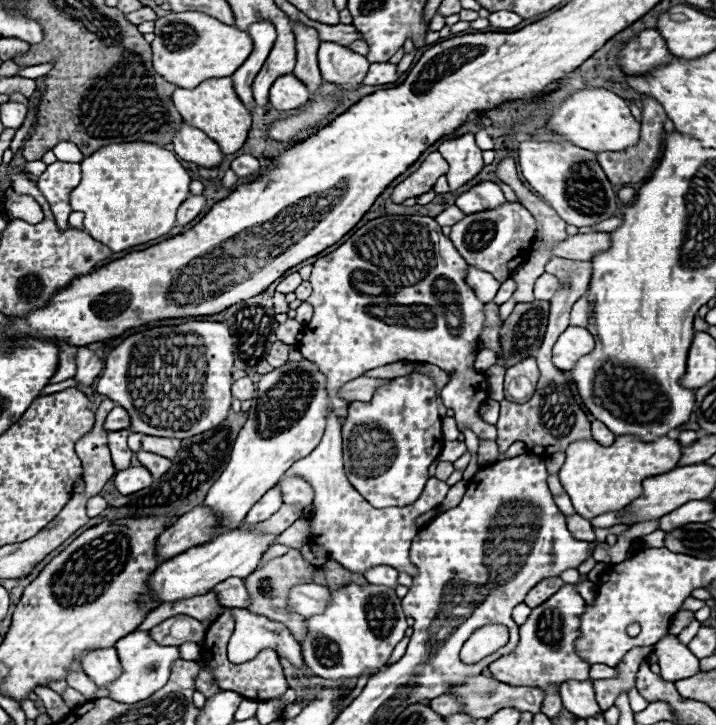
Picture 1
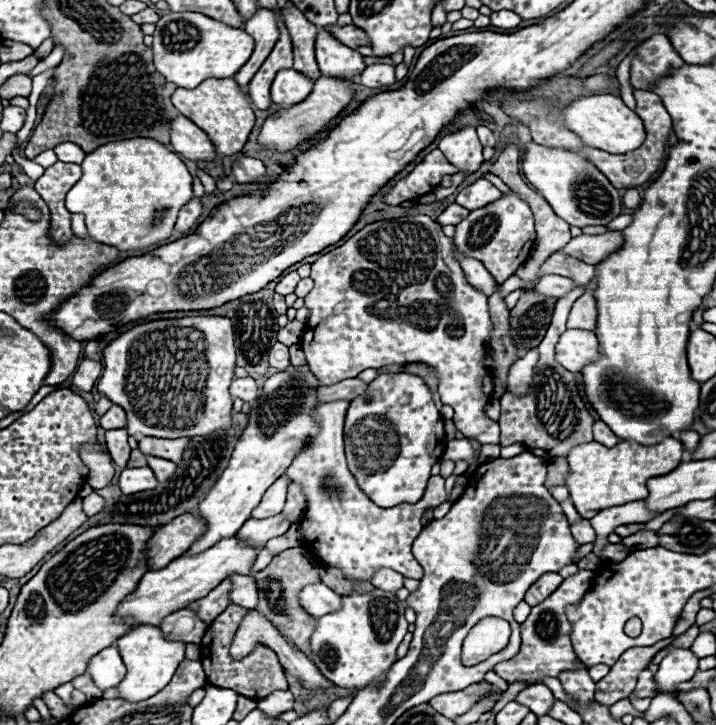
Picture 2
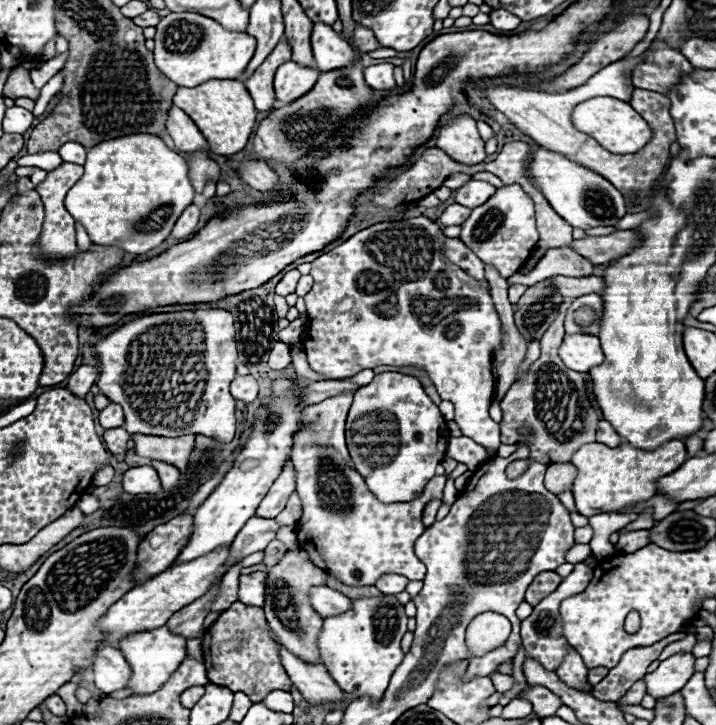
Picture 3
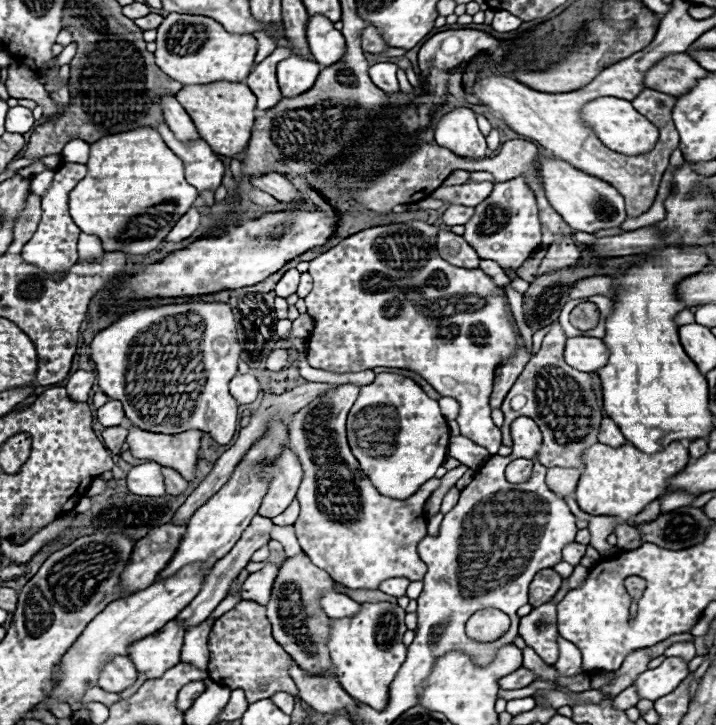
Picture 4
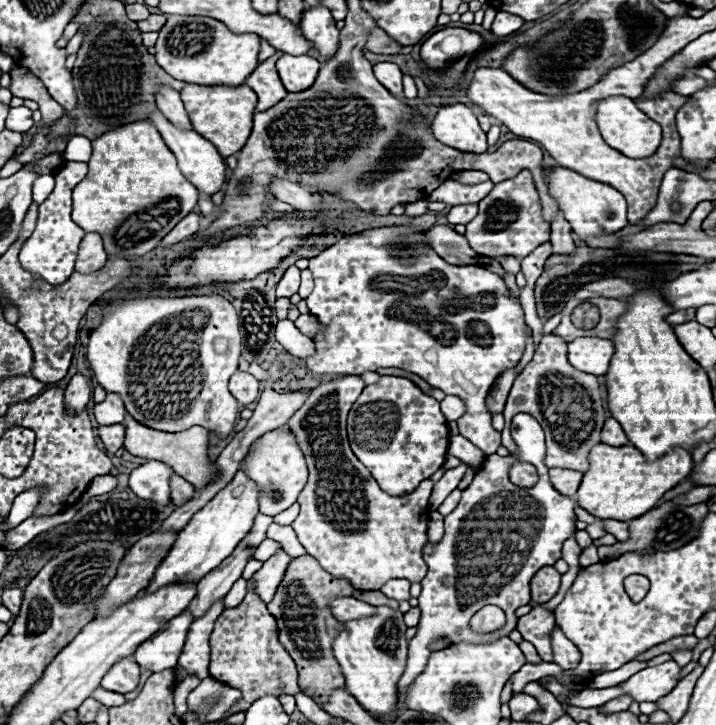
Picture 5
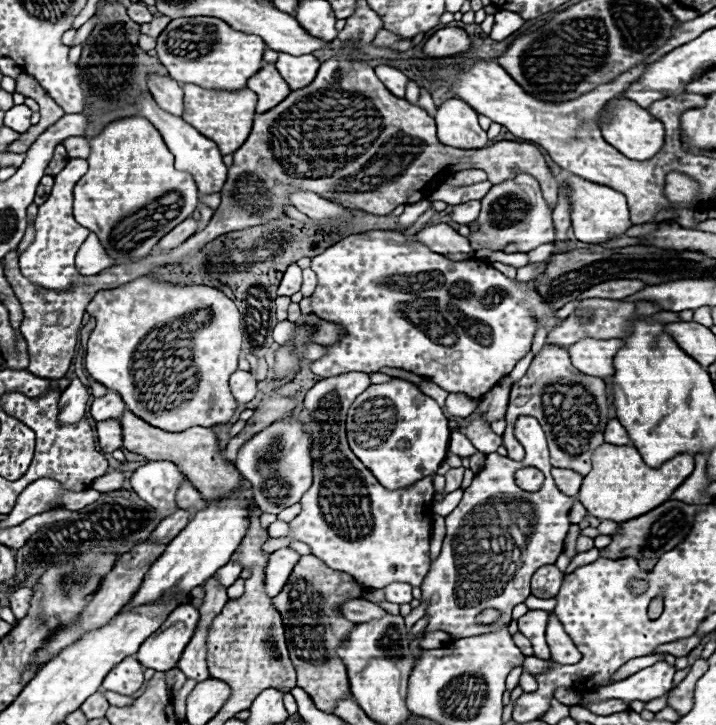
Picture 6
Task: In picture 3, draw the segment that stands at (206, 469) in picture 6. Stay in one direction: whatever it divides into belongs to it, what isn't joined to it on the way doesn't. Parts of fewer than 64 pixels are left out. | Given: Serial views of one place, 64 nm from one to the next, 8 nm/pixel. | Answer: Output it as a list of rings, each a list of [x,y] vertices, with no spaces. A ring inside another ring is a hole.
[[[134,434],[134,450],[140,456],[174,464],[176,468],[184,470],[188,466],[188,456],[194,446],[194,434],[186,434],[180,438],[164,438],[164,436],[144,436]]]

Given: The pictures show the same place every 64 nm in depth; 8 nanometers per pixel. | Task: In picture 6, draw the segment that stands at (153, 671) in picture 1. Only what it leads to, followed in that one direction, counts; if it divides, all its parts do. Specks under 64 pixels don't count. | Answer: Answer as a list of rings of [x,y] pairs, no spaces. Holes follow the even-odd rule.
[[[182,604],[178,606],[172,616],[162,624],[162,628],[152,636],[146,638],[140,650],[136,652],[138,662],[144,668],[152,668],[156,672],[166,672],[176,668],[184,646],[188,644],[190,636],[196,630],[200,614],[194,606]]]

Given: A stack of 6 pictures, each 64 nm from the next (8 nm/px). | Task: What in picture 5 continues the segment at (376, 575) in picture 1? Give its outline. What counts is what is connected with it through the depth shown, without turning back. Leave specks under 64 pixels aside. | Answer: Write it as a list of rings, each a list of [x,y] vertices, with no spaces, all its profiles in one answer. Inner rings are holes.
[[[388,580],[382,588],[380,588],[388,598],[394,600],[410,600],[410,582],[408,580]]]

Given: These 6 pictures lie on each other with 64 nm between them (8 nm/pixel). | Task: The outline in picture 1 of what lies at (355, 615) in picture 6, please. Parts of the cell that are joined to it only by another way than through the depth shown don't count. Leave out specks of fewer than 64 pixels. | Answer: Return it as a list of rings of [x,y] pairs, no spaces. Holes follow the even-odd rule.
[[[298,584],[292,586],[288,596],[288,608],[300,616],[320,614],[328,604],[328,588],[318,584]]]

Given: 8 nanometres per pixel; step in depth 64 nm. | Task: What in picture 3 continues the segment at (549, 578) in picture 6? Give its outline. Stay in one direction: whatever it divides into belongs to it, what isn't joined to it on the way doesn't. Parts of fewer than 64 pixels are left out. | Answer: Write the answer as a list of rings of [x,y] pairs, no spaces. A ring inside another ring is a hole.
[[[540,572],[526,590],[526,602],[530,606],[536,606],[540,600],[552,594],[552,590],[556,590],[560,582],[562,582],[562,576],[558,576],[556,572]]]

